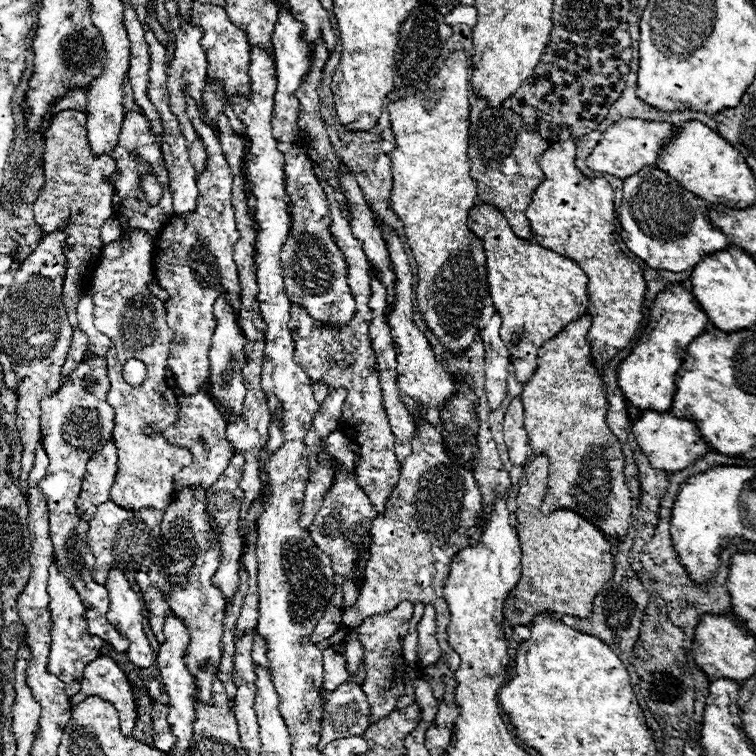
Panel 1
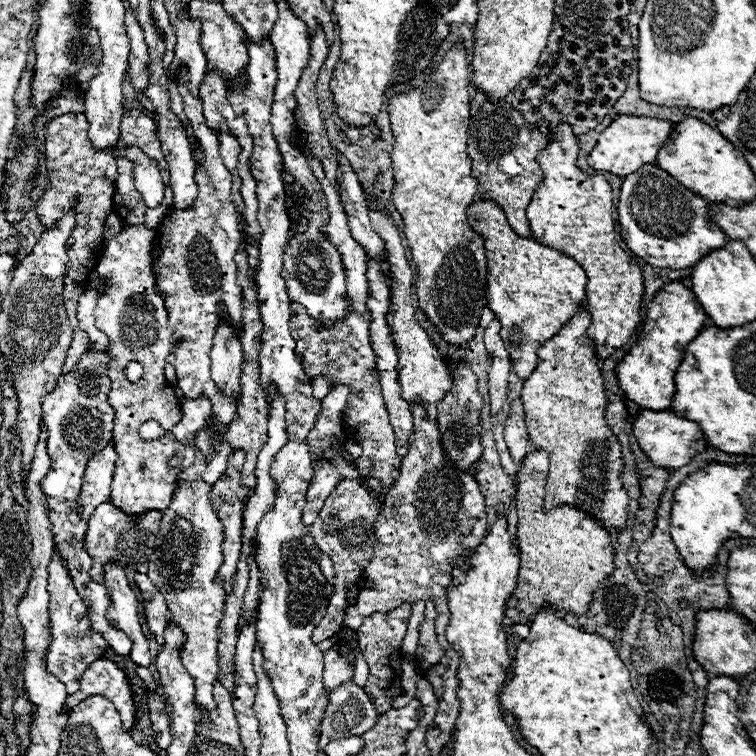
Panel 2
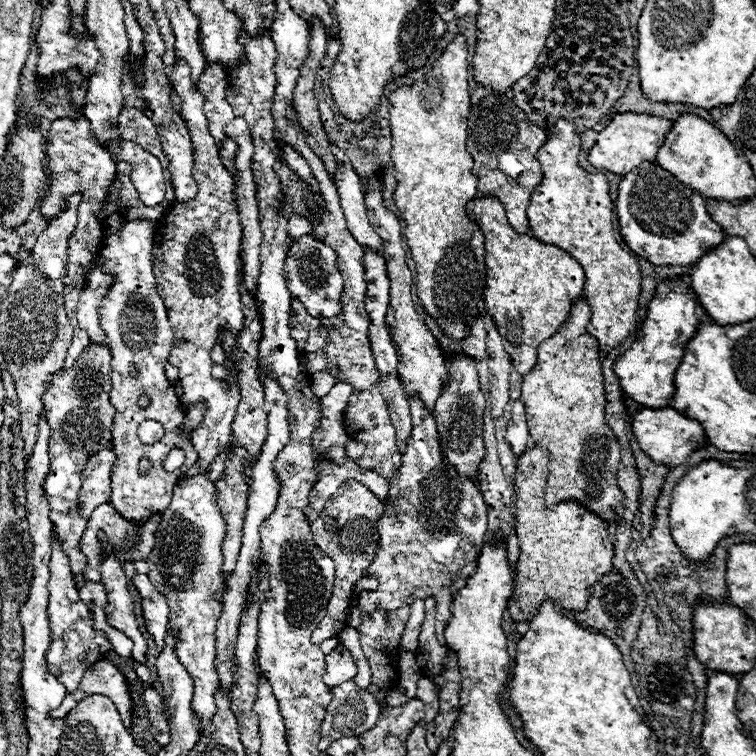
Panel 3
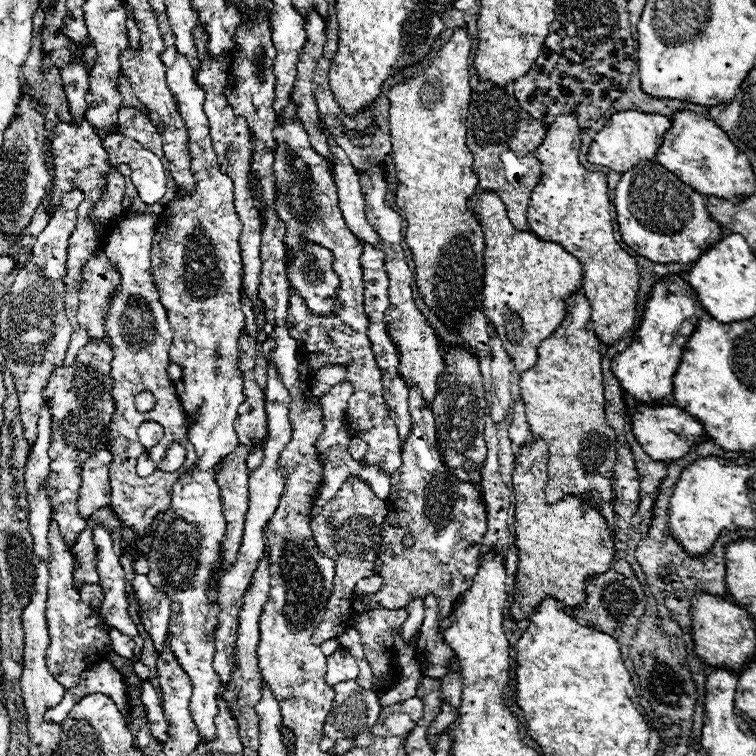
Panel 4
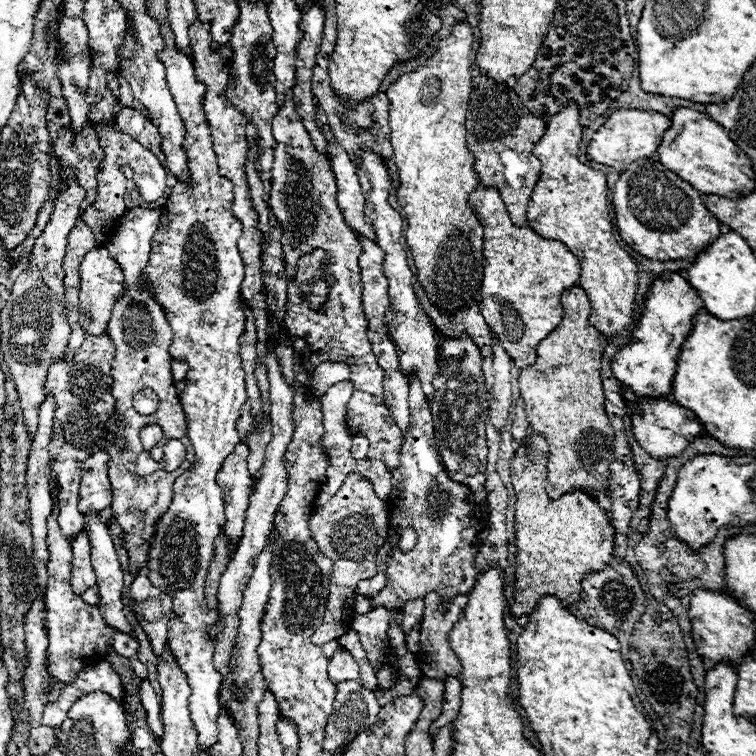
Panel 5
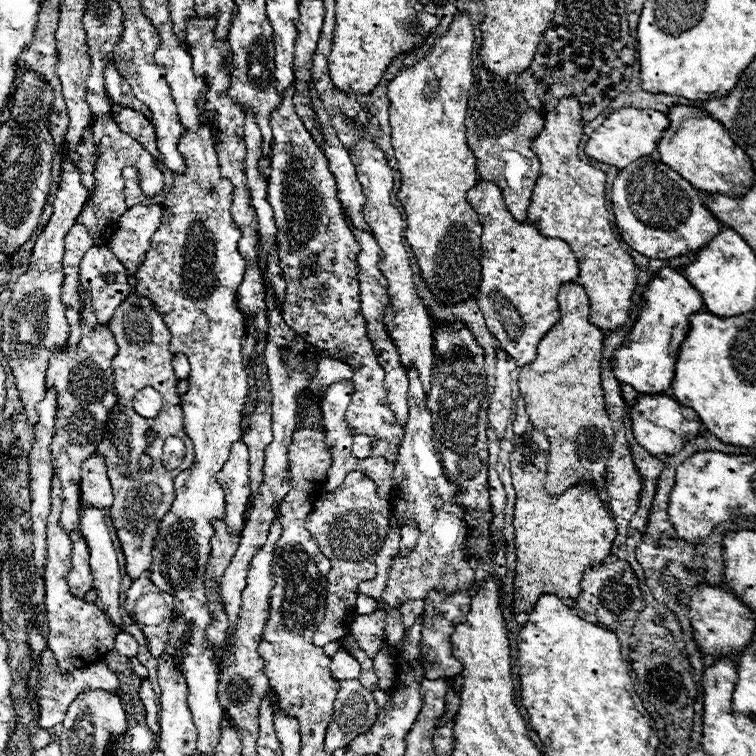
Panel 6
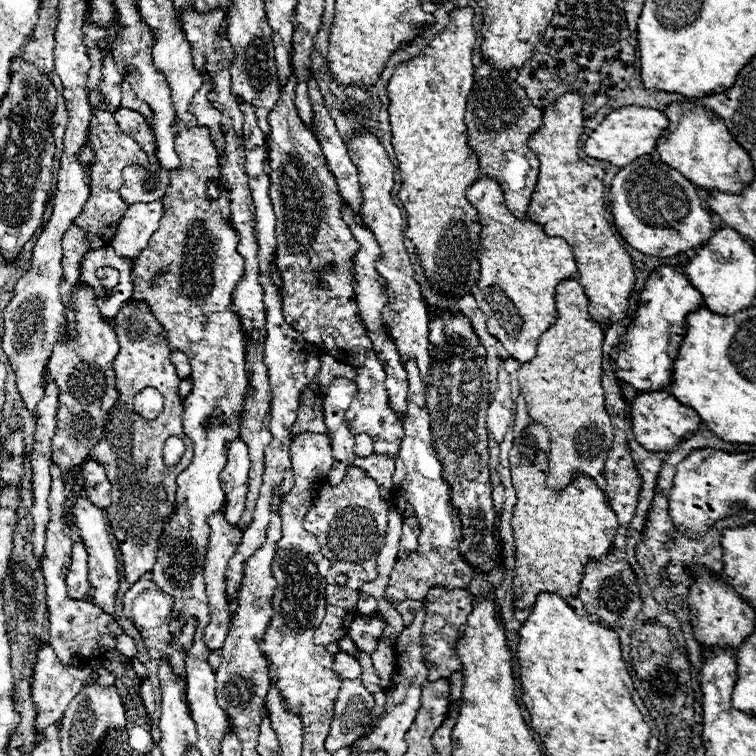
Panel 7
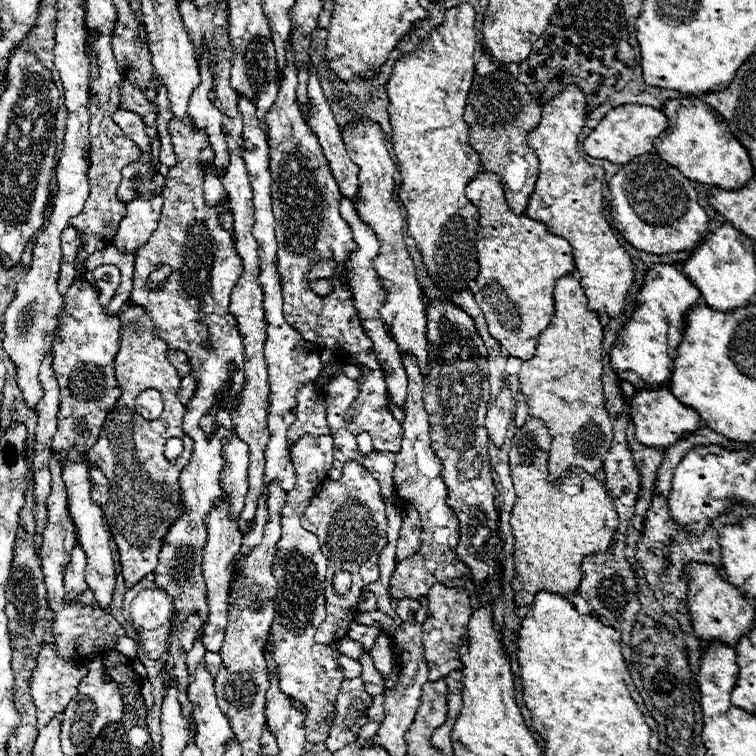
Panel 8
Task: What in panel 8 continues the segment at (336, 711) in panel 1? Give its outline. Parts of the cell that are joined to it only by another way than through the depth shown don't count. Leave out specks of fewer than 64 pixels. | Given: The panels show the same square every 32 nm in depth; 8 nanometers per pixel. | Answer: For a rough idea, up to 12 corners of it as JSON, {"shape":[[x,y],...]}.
{"shape":[[362,678],[342,682],[326,748],[336,752],[370,722]]}

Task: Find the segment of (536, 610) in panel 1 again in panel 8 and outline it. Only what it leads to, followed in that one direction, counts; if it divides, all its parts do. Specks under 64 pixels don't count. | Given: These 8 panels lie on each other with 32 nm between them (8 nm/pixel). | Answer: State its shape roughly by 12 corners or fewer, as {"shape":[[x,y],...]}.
{"shape":[[540,418],[516,430],[510,470],[514,604],[578,590],[604,552],[610,490],[570,468],[548,480]]}

